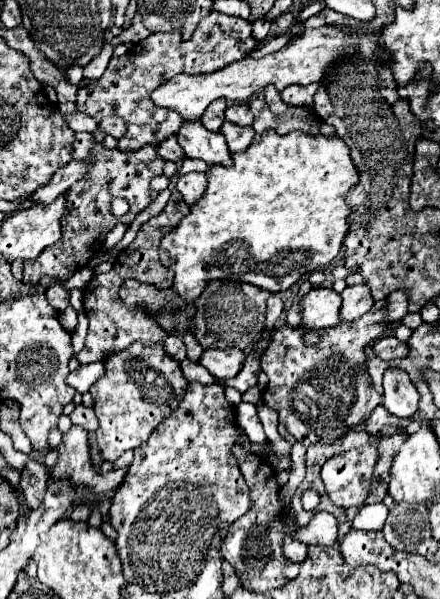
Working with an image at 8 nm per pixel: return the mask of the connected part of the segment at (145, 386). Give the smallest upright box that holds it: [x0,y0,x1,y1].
[90,344,188,460]

